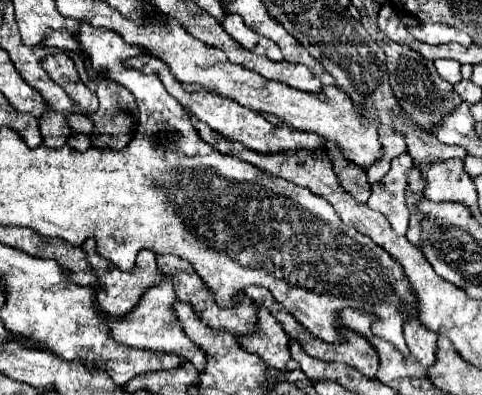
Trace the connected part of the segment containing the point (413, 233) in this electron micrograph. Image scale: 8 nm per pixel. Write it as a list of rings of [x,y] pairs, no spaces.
[[[411,216],[411,220],[409,220],[409,230],[407,230],[407,238],[409,238],[409,242],[411,244],[419,244],[419,220],[423,220],[423,216]]]

